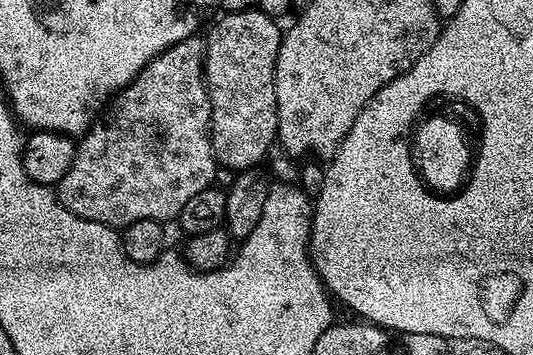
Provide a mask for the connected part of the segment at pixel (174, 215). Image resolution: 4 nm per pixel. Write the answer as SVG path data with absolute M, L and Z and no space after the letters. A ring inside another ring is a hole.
M200 35L189 36L183 42L163 50L156 56L148 66L138 74L135 79L122 88L116 96L110 99L109 103L104 105L103 111L94 120L93 125L89 127L88 132L80 137L77 144L77 153L71 162L71 170L63 174L63 178L55 185L57 197L71 210L71 214L79 214L79 218L87 218L91 222L103 222L109 228L123 229L131 222L139 222L143 218L151 218L162 222L176 221L181 215L183 206L195 198L203 190L214 187L213 180L219 173L217 154L213 150L213 138L211 135L211 106L209 105L209 92L205 89L205 40Z

